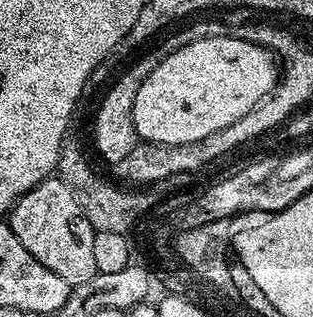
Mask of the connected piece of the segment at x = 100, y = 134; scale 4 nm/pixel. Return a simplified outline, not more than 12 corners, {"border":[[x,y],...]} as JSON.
{"border":[[199,30],[171,32],[105,90],[94,145],[118,167],[134,149],[134,96]]}

